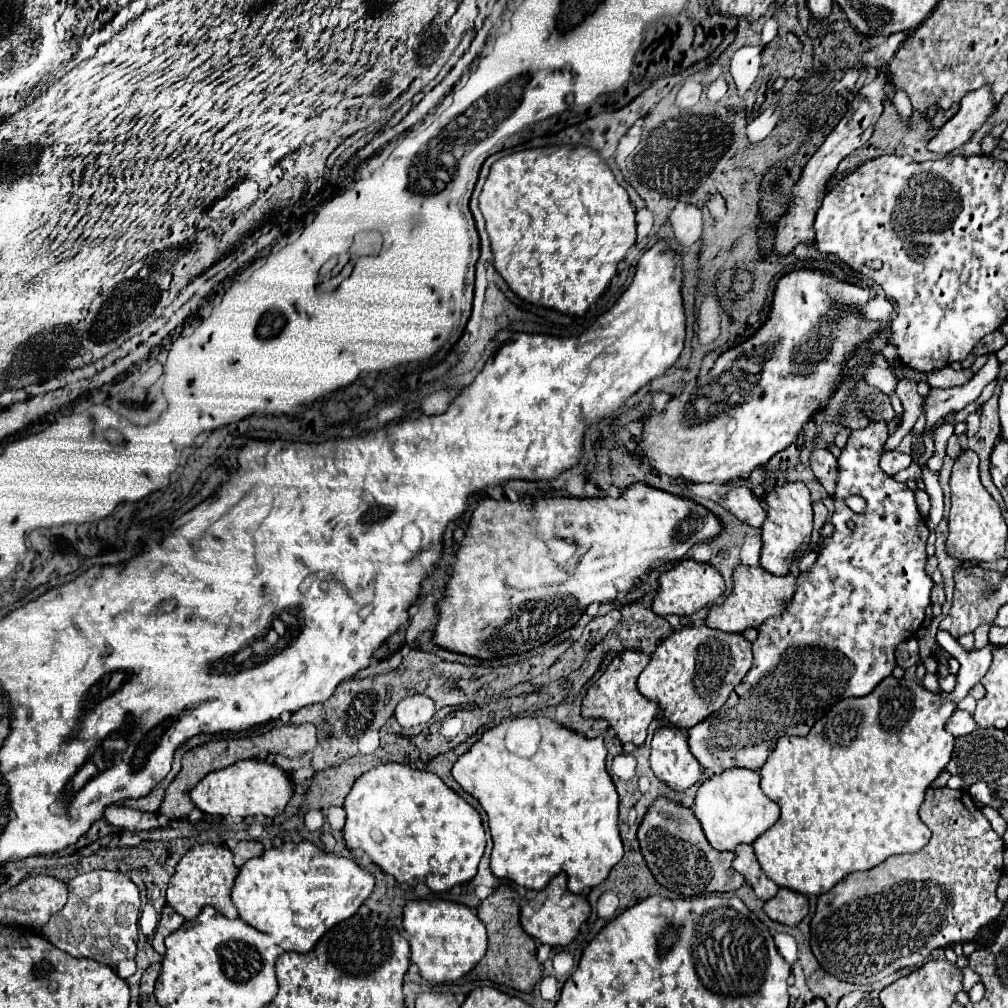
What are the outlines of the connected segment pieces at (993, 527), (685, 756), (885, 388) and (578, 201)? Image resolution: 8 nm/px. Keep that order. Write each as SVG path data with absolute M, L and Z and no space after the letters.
M967 449L959 455L951 473L951 511L949 511L949 537L947 553L959 561L997 561L1005 553L1007 525L1001 515L999 503L987 493L979 481L979 455Z
M661 727L653 733L651 769L671 791L685 791L699 781L701 765L691 755L683 729Z
M875 355L873 369L865 371L865 381L881 389L883 393L893 393L899 383L899 375L897 375L897 369L893 369L893 365L883 355Z
M583 145L535 147L535 149L525 149L525 151L517 151L517 153L511 153L507 157L501 157L499 161L495 161L491 165L489 177L487 177L483 191L481 191L481 197L479 197L479 207L481 207L481 213L487 221L487 233L489 233L491 249L493 249L493 257L495 257L493 265L497 269L497 273L505 279L509 289L529 303L543 305L543 307L549 307L549 309L555 309L555 311L561 311L567 315L579 315L579 317L585 315L589 305L593 301L597 301L597 297L607 289L607 285L611 283L611 279L617 273L619 261L625 257L629 247L635 243L635 209L629 201L627 191L617 183L613 171L601 159L601 155L597 151L591 151L589 147L583 147Z

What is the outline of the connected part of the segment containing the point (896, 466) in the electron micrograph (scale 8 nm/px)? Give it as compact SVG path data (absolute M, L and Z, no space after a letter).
M887 451L887 453L881 455L879 465L889 477L893 477L895 473L899 473L899 471L903 471L903 469L907 469L911 465L911 455L899 453L899 451Z

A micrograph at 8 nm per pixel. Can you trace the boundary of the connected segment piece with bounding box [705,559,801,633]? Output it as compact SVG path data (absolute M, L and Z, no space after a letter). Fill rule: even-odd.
M795 559L789 573L783 576L777 576L763 571L763 567L739 565L735 569L735 573L733 573L733 593L721 605L713 605L709 609L709 615L705 619L705 625L707 627L713 627L713 629L719 629L719 631L743 633L749 627L761 627L763 621L769 619L769 617L783 615L785 609L787 609L787 603L795 595L797 578L801 572L797 563L798 559Z

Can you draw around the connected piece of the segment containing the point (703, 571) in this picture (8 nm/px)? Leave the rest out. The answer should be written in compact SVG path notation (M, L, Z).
M685 559L659 577L659 593L653 601L653 611L661 617L667 617L667 615L689 617L691 613L699 611L701 607L721 597L723 591L725 591L725 581L715 567L711 567L709 563L697 563L693 559Z

